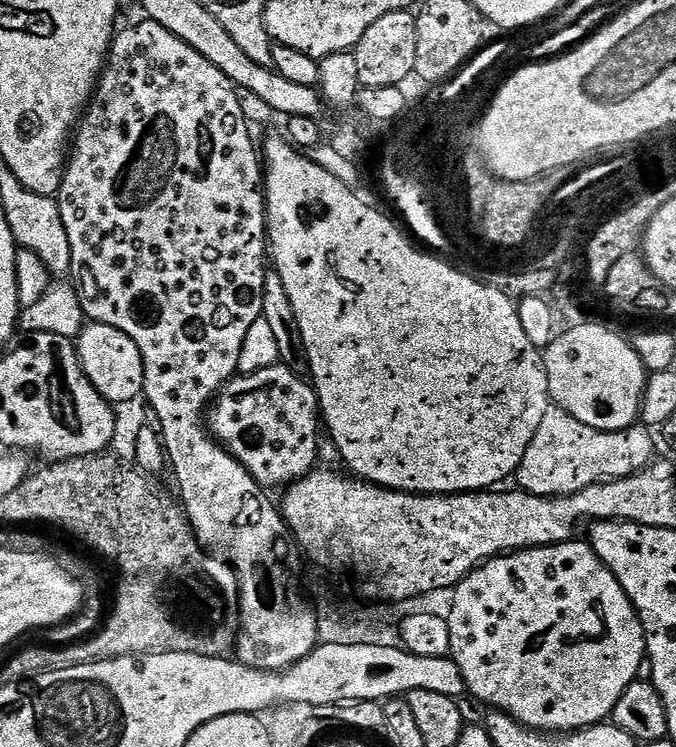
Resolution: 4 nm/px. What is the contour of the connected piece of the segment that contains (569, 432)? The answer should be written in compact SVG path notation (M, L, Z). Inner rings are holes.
M549 407L548 412L542 418L542 426L534 434L526 454L522 458L520 467L514 473L519 487L534 496L547 496L549 498L563 498L573 496L574 493L588 488L591 484L603 484L605 480L621 480L627 476L647 468L653 463L652 436L641 426L627 428L624 432L603 432L594 430L582 422L578 422L563 408Z

